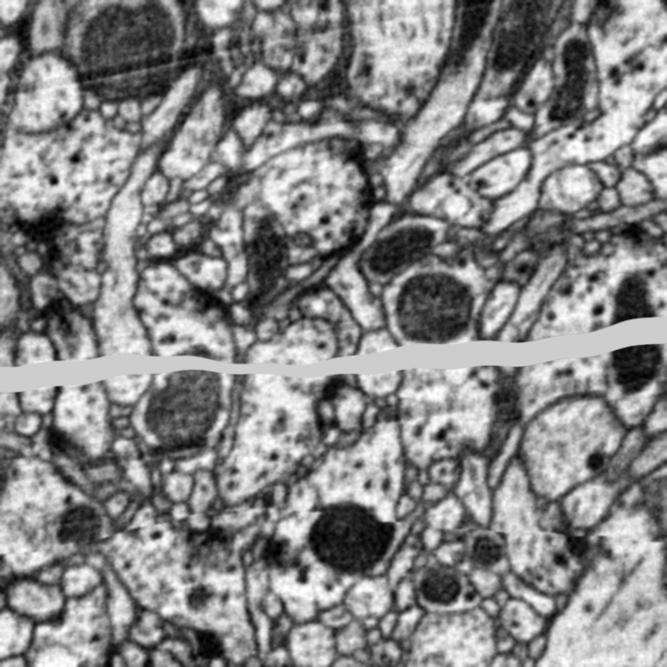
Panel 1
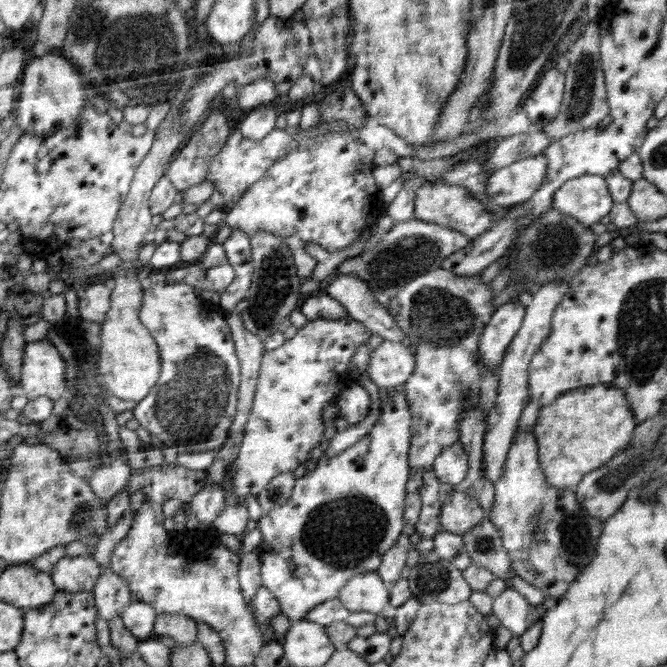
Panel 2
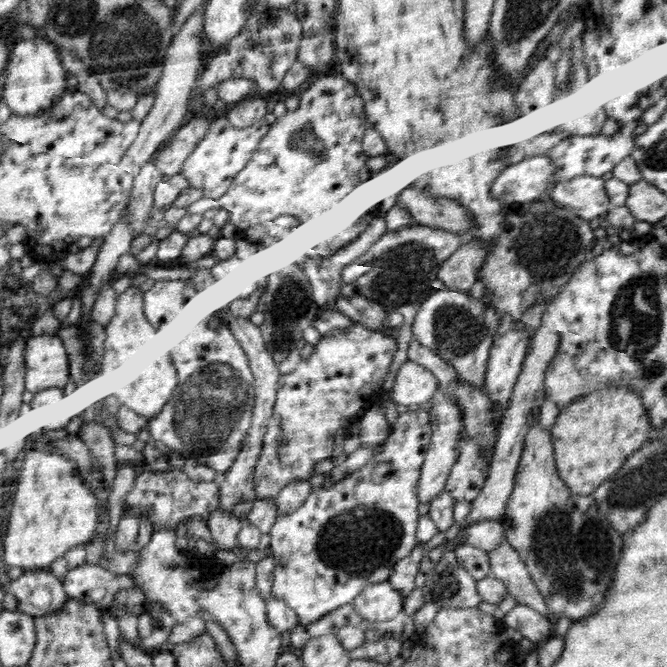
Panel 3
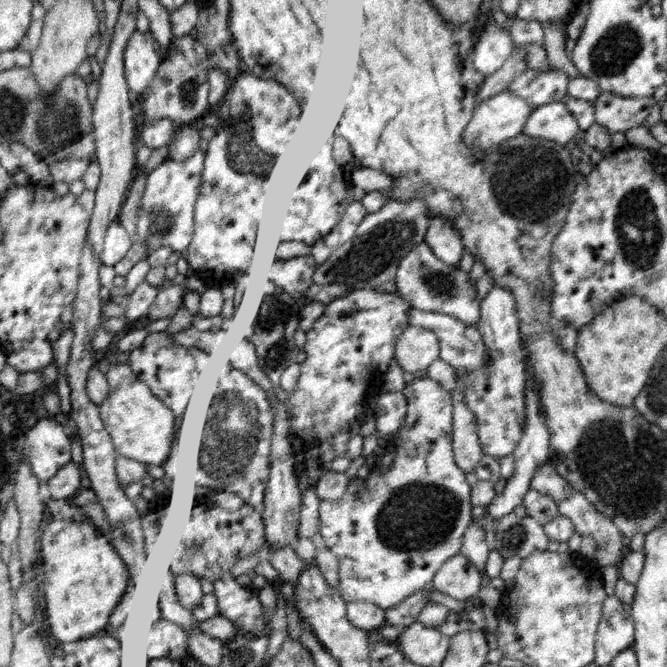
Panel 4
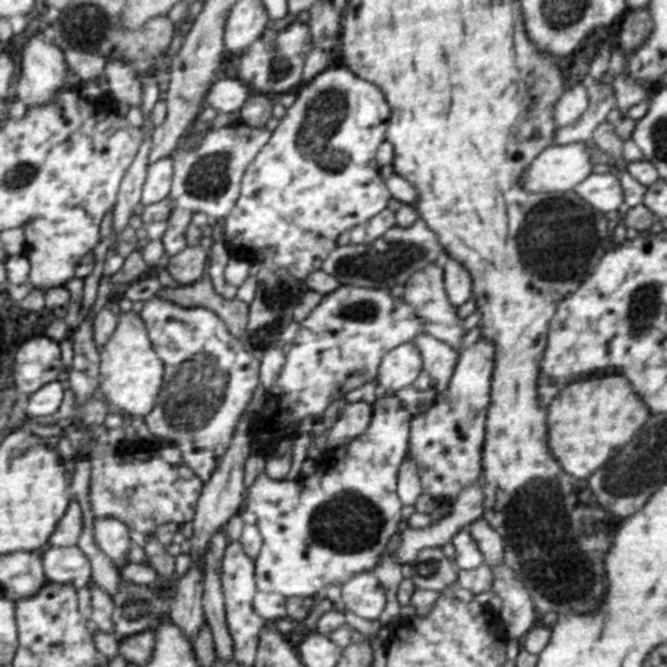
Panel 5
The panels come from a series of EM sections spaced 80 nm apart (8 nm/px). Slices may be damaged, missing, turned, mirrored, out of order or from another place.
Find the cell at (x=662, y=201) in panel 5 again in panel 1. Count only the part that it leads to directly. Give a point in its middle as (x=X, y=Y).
(x=634, y=189)

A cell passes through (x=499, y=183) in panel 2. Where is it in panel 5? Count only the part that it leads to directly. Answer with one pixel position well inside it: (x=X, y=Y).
(x=560, y=169)

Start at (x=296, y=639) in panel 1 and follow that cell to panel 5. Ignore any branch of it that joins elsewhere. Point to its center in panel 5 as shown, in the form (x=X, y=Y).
(x=321, y=654)

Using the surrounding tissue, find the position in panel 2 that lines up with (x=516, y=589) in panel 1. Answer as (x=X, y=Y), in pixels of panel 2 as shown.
(x=508, y=582)

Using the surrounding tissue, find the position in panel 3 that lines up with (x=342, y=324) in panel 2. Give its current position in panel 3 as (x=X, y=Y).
(x=360, y=342)

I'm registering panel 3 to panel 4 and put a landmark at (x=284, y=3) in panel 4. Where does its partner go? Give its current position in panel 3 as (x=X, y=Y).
(x=391, y=7)

